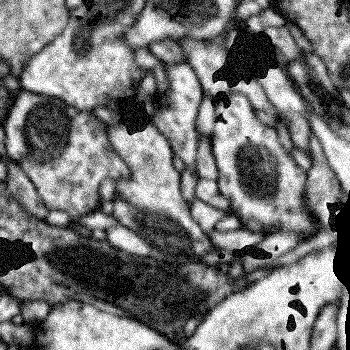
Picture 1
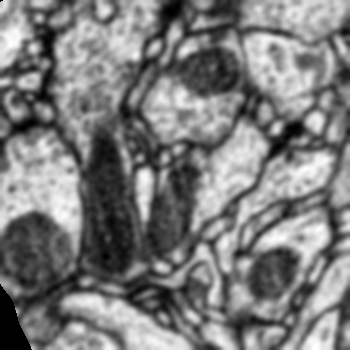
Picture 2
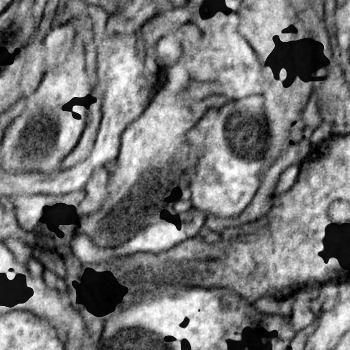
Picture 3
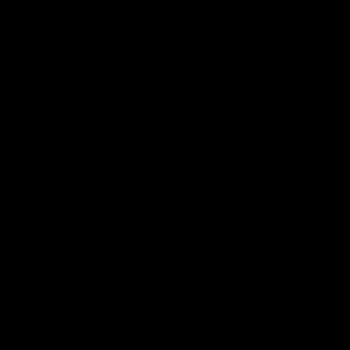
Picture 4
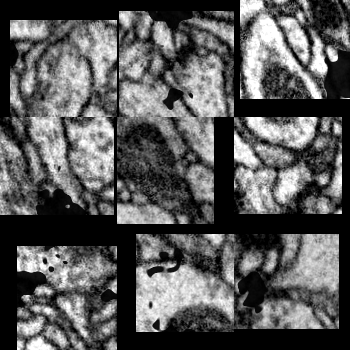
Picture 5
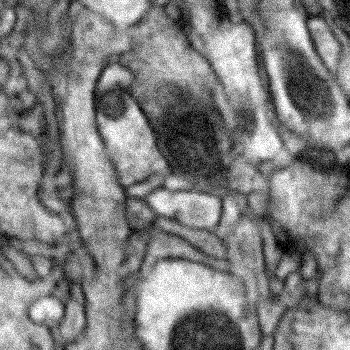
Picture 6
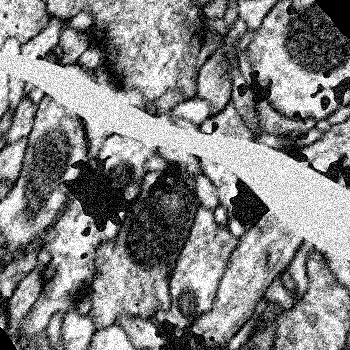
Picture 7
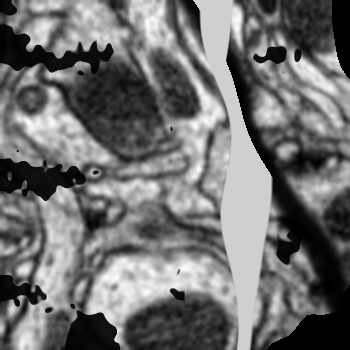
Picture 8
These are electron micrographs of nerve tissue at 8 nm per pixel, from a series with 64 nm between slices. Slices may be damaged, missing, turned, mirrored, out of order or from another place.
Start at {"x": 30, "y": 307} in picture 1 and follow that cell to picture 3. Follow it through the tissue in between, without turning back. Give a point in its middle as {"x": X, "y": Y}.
{"x": 268, "y": 306}

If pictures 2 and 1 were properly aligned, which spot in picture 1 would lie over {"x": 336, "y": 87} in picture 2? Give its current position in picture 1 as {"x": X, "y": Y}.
{"x": 116, "y": 24}

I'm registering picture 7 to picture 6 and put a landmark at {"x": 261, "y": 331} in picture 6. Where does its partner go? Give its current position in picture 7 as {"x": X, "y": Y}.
{"x": 271, "y": 8}

